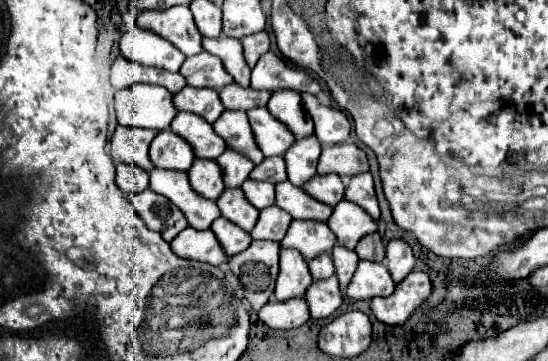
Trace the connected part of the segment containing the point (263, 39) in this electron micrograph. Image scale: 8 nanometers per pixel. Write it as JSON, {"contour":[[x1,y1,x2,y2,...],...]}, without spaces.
{"contour":[[263,30,263,32,257,32,257,34,251,34,251,36,245,36,243,40,243,50,245,50,245,60,249,64,249,68,253,68,259,60,261,54,265,54,269,50,269,34]]}

